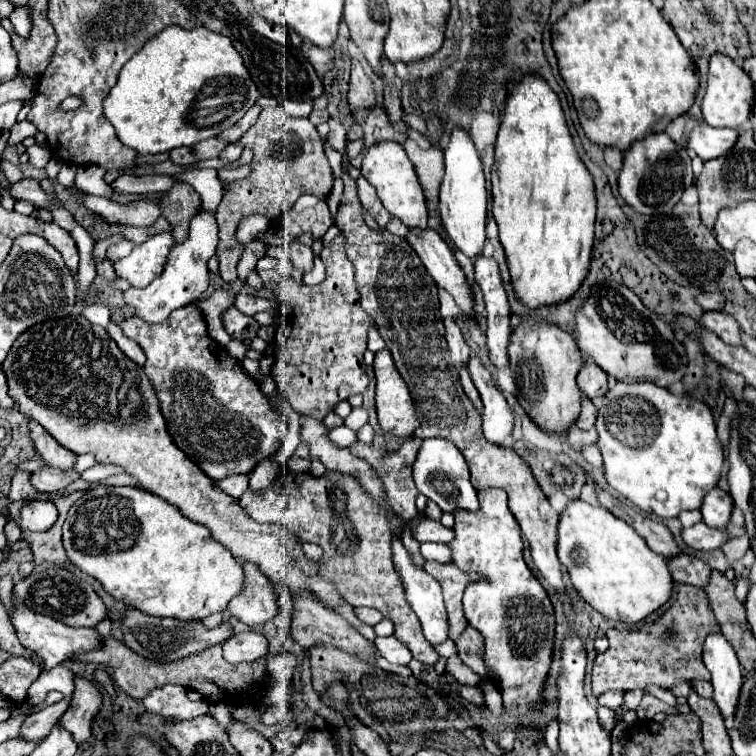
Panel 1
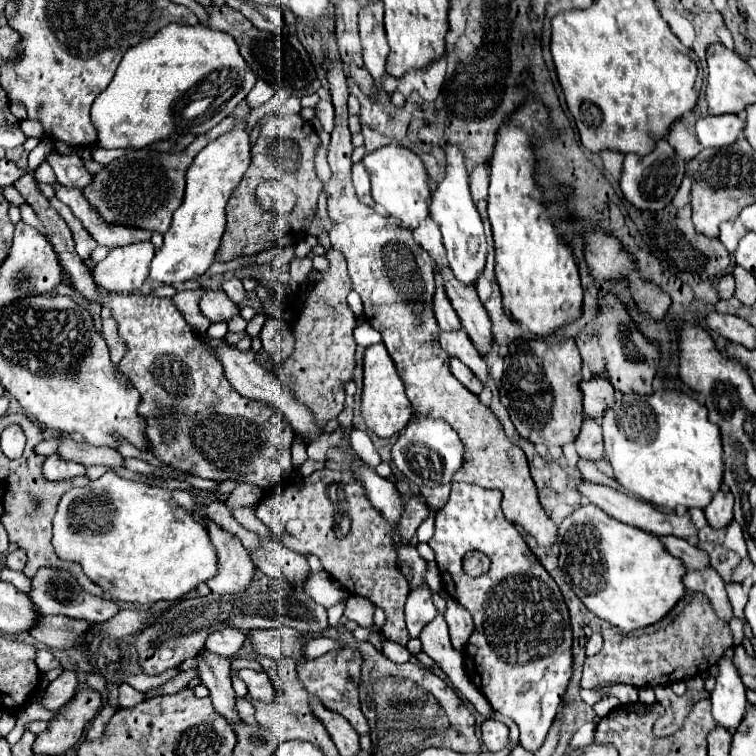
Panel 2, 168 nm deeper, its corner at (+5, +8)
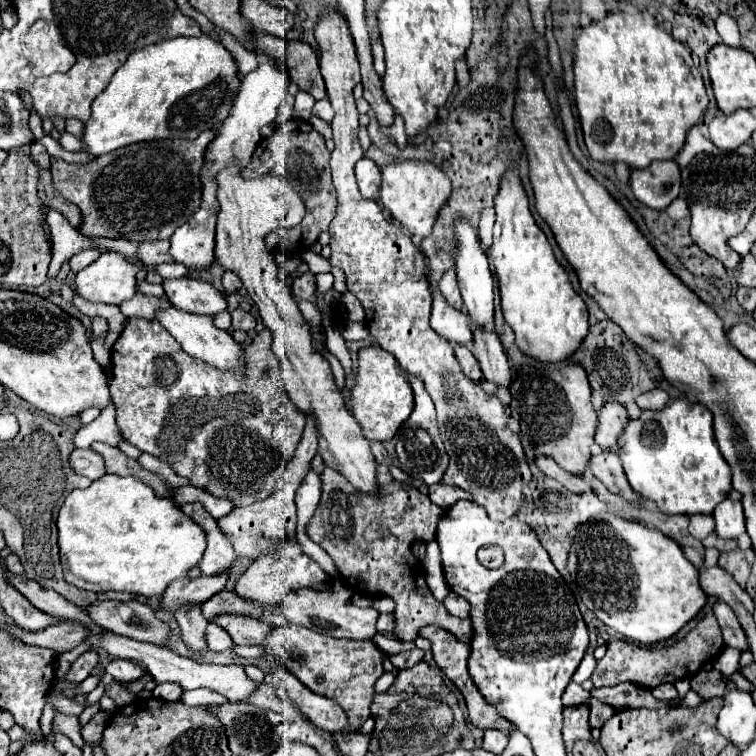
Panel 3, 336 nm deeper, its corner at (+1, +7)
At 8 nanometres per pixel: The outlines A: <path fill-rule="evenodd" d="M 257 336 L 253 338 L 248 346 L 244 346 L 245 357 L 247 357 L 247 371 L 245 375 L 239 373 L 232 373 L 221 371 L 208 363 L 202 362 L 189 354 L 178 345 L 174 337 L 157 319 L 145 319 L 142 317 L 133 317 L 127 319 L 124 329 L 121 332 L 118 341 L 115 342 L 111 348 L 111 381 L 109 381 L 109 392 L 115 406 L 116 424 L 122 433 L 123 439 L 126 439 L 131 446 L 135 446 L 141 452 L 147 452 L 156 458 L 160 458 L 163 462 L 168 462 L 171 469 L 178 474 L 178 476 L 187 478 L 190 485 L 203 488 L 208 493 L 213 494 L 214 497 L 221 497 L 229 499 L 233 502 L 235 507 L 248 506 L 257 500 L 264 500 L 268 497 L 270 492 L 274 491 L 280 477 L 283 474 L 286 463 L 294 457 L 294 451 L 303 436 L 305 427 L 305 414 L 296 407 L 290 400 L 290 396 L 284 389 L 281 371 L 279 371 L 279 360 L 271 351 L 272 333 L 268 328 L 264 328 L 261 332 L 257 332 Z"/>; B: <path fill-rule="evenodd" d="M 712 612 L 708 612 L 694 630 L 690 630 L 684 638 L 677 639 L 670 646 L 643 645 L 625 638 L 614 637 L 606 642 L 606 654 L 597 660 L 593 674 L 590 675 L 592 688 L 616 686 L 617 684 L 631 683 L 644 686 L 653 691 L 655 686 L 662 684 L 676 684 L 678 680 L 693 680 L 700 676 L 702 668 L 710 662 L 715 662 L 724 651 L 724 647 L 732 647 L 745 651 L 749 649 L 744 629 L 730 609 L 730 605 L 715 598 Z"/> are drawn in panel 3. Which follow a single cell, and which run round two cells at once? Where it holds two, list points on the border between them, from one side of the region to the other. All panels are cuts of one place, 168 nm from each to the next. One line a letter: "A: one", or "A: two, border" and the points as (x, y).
A: one
B: two, border (713, 611), (720, 629), (725, 646)

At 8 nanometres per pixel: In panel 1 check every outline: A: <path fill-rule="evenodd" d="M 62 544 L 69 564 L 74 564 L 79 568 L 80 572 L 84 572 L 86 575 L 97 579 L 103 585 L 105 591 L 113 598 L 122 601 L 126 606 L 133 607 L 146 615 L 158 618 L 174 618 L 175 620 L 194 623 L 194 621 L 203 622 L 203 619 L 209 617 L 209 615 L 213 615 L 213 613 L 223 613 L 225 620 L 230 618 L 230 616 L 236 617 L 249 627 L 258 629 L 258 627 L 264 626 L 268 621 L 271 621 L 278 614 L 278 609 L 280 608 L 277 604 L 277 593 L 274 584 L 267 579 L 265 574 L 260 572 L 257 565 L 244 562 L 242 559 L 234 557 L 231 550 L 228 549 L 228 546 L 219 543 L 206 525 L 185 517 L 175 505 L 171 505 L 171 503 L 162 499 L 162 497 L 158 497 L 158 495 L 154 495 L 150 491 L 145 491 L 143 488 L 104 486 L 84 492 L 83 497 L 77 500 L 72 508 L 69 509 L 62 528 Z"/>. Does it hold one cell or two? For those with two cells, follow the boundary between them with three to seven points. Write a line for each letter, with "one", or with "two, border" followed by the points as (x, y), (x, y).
A: two, border (244, 562), (245, 581), (242, 590), (229, 602), (228, 613), (230, 615)

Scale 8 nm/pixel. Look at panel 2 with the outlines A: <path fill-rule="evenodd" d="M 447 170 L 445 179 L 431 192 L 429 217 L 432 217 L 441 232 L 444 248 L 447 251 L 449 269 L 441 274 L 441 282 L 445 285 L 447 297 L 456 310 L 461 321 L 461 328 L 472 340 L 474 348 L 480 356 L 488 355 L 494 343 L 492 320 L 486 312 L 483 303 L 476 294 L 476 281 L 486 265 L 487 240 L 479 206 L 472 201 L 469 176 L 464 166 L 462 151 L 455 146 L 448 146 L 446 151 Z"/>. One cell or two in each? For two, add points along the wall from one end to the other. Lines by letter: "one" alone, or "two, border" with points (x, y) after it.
A: two, border (449, 267), (450, 272), (458, 280), (472, 286)

